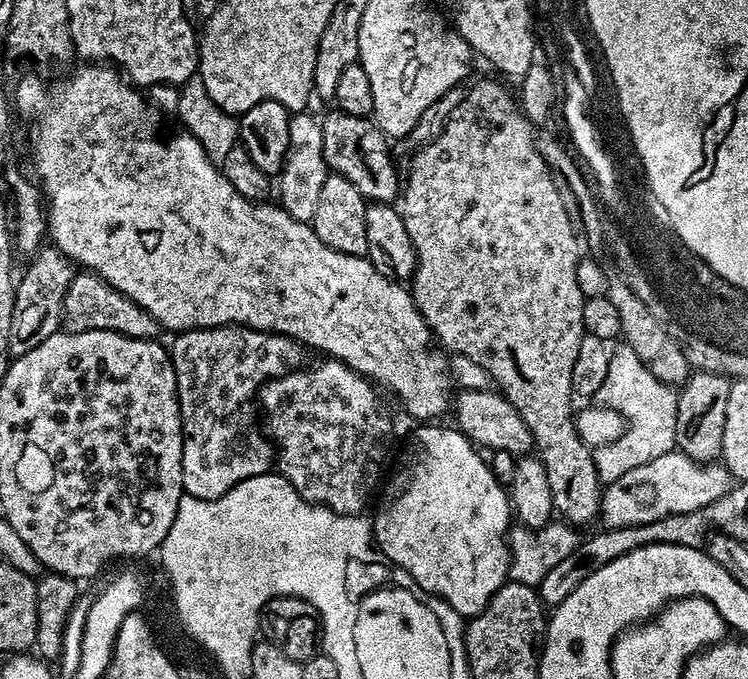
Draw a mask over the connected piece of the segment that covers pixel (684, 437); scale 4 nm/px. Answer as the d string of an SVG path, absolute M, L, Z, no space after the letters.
M693 371L685 384L679 385L676 397L676 448L694 462L710 464L720 460L722 429L726 426L726 405L730 399L732 380L722 374Z

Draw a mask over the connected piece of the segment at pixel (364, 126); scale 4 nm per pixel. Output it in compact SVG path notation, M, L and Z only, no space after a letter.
M332 110L328 117L320 120L322 126L322 154L326 158L329 169L335 175L347 176L354 186L358 186L358 194L362 194L365 201L378 204L392 204L401 195L402 176L396 173L396 164L392 161L392 152L388 149L389 137L378 127L376 121L367 116L355 116L339 110Z

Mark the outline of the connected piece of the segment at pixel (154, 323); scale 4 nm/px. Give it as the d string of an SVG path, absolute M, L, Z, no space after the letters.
M91 270L77 271L70 282L65 294L62 328L66 332L106 330L139 340L156 340L162 332L160 324L149 312L126 298L126 294L114 290L114 286Z

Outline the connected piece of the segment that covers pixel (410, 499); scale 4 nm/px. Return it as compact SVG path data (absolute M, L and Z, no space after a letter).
M440 422L416 426L404 452L405 464L389 484L387 481L383 485L384 505L372 520L374 543L384 558L406 570L422 590L441 596L461 618L479 614L509 579L508 534L514 520L513 508L505 485L496 481L491 466L479 454L477 445L455 426L443 428Z

